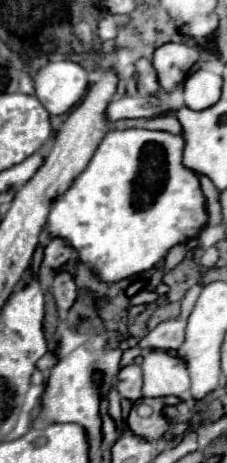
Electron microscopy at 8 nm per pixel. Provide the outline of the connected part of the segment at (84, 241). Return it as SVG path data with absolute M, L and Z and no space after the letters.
M143 128L109 132L89 166L79 174L73 186L53 202L45 226L47 238L65 238L79 252L79 260L95 268L103 282L119 282L151 270L165 258L169 248L199 236L207 224L207 208L199 176L183 166L183 148L185 140L169 132Z

